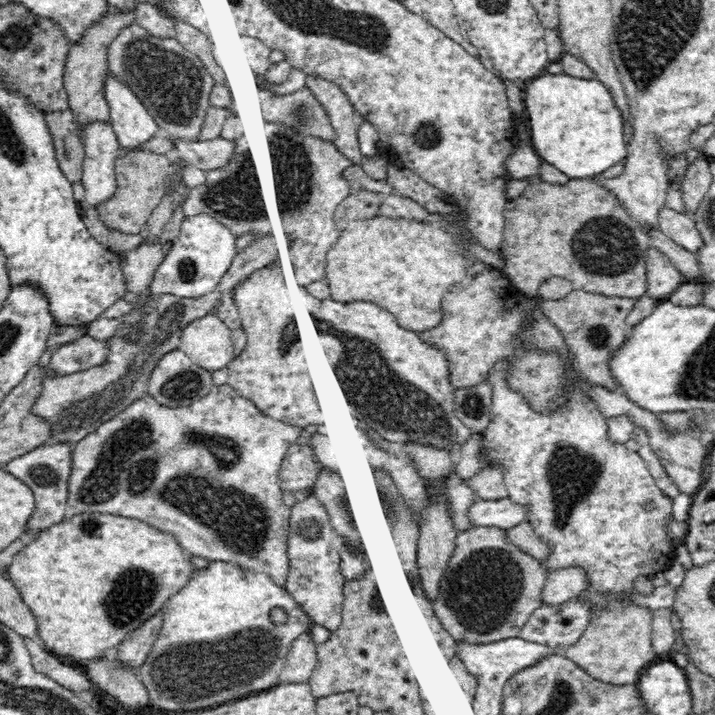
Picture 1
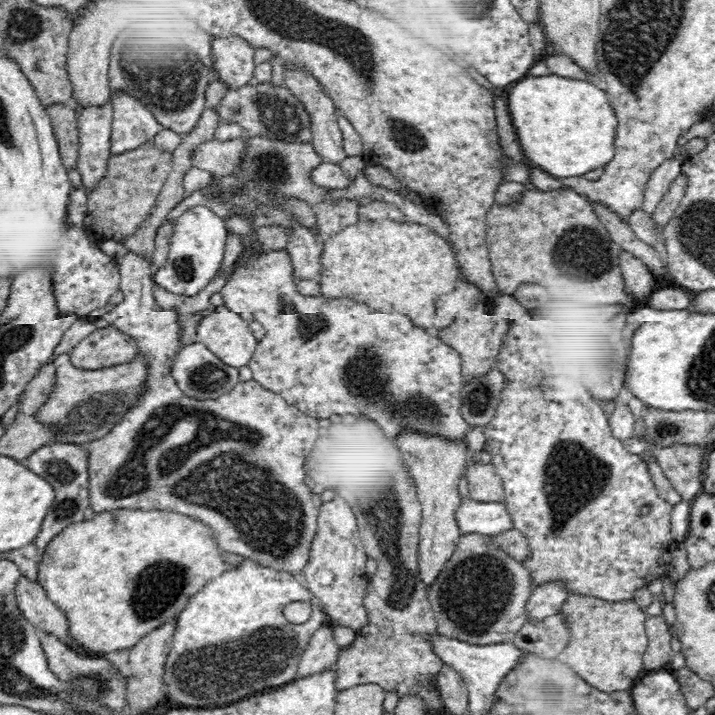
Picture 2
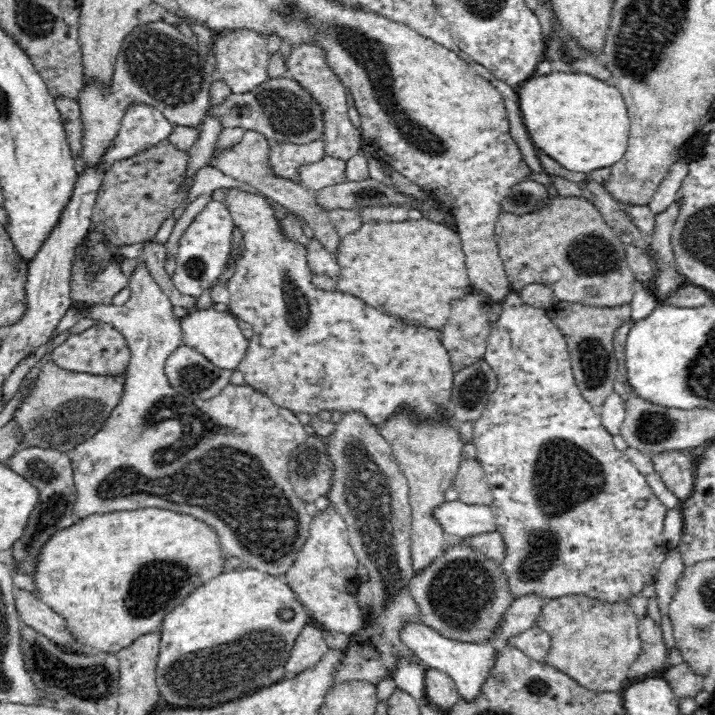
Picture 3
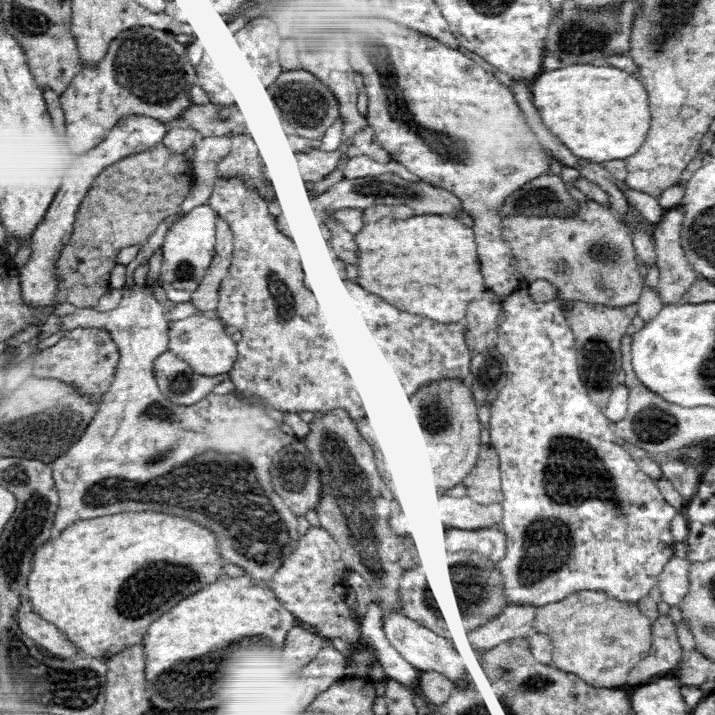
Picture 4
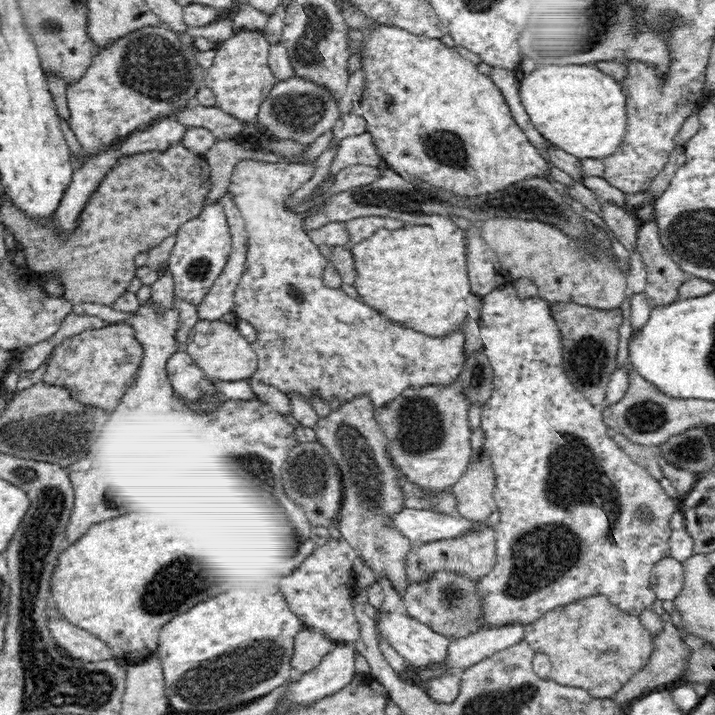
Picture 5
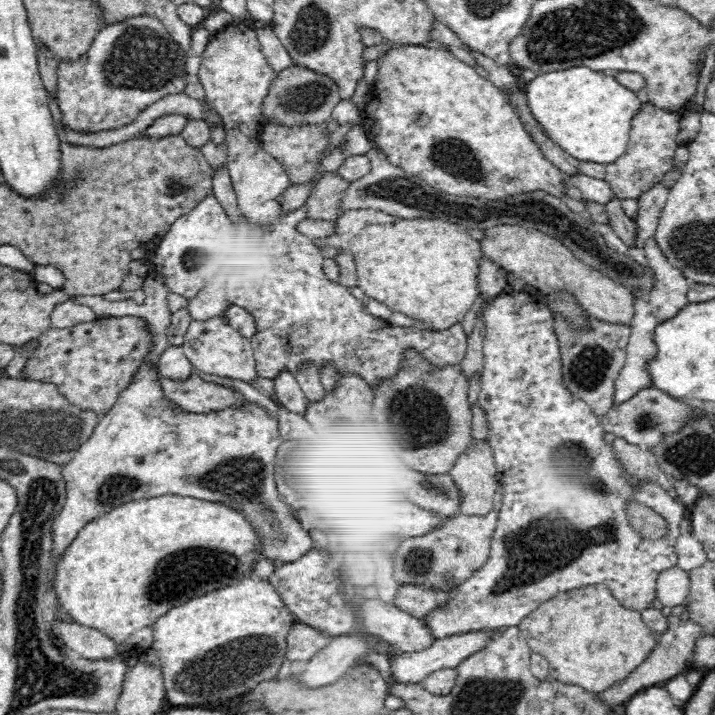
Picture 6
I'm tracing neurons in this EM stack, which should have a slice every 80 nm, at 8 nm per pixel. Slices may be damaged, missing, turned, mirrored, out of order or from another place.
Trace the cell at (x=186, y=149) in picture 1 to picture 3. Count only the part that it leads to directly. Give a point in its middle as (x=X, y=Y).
(x=248, y=162)

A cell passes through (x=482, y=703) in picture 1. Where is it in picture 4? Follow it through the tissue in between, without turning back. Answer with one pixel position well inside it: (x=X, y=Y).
(x=427, y=651)

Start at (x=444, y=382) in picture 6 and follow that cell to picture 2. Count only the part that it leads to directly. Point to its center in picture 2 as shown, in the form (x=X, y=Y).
(x=436, y=464)

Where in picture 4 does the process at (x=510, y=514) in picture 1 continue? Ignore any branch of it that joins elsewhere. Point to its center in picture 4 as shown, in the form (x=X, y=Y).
(x=463, y=513)

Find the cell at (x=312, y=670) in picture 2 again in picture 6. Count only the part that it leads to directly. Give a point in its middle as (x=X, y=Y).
(x=304, y=642)

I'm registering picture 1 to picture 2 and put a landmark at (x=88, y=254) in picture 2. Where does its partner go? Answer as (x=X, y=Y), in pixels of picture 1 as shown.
(x=91, y=256)

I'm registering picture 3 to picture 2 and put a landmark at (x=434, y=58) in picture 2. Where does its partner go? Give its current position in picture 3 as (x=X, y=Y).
(x=444, y=57)

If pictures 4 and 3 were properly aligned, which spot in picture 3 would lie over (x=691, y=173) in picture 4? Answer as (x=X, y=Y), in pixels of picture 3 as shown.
(x=674, y=180)

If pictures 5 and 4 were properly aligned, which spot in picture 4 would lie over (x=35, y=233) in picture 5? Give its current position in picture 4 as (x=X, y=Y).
(x=21, y=231)

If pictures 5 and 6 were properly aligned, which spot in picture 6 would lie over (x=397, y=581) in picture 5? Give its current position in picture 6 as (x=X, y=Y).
(x=393, y=575)

